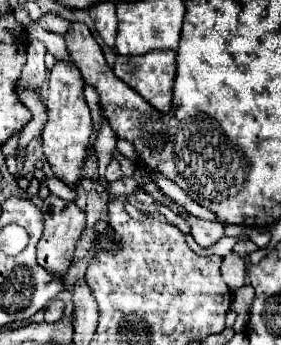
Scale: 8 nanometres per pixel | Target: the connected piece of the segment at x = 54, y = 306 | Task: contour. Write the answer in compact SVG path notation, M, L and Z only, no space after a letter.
M52 300L46 314L44 314L44 320L48 324L52 324L52 322L58 322L62 318L62 314L64 314L64 302L62 300Z

